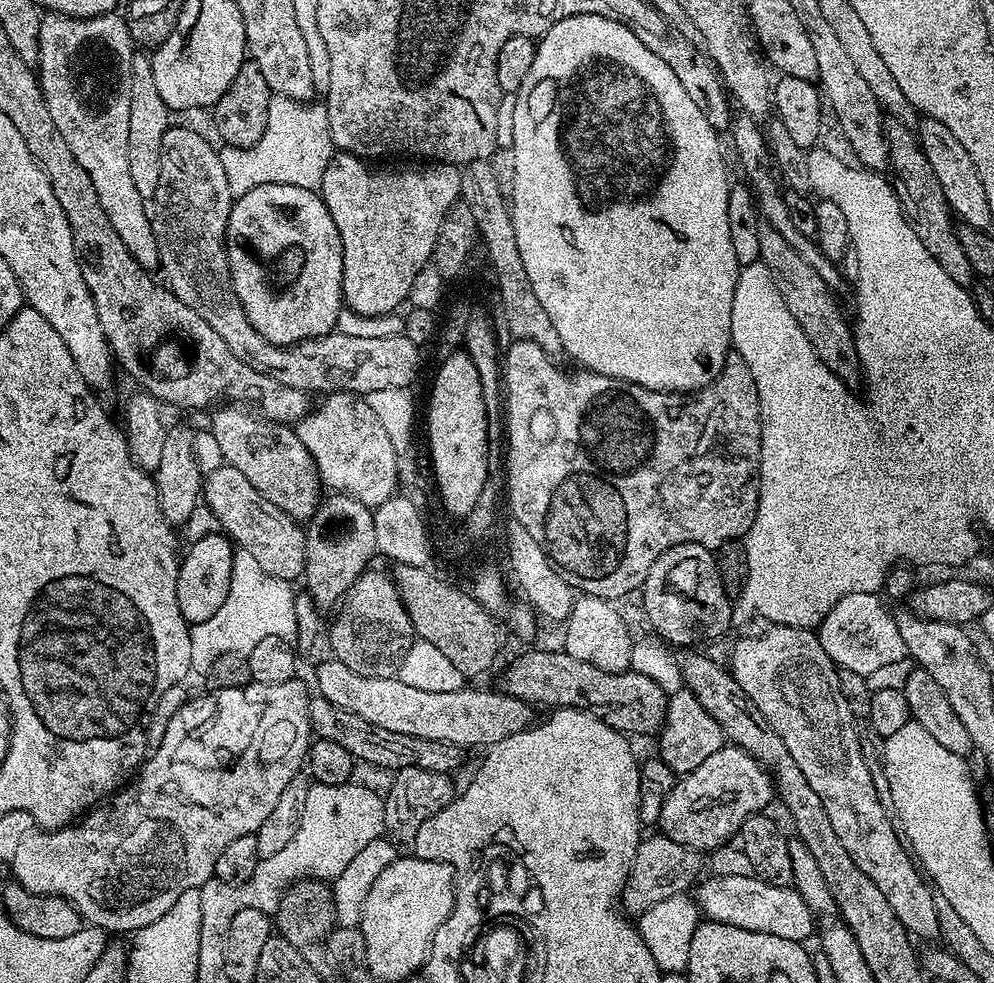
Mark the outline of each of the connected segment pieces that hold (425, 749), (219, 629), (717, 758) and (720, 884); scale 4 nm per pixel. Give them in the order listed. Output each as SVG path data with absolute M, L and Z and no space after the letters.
M319 694L309 699L308 721L319 739L338 742L338 746L342 746L342 750L349 752L357 761L365 760L376 768L421 768L452 774L455 773L455 768L463 766L466 756L465 749L457 744L430 738L414 738L410 734L394 734L394 730L382 730L382 726L374 726L366 722L366 718L358 718L358 714L350 714L350 710L334 706L334 702Z
M237 547L232 553L230 594L226 602L206 622L189 627L190 658L192 668L207 669L214 658L222 654L252 652L262 638L277 636L292 642L296 640L296 597L293 585L287 580L276 578L262 570L257 559L249 551Z
M725 746L718 750L718 754L710 754L698 770L683 773L677 779L675 786L666 794L666 802L662 802L662 814L658 825L659 831L669 836L687 848L694 848L701 854L707 854L714 848L721 848L729 843L739 833L742 822L750 818L755 812L767 809L767 804L777 795L772 773L757 762L748 752L735 746Z
M709 875L694 888L694 899L703 915L710 920L738 926L744 930L758 930L762 934L774 934L778 938L790 938L801 942L814 932L814 914L810 906L796 892L795 887L783 888L757 876L750 878L722 878Z

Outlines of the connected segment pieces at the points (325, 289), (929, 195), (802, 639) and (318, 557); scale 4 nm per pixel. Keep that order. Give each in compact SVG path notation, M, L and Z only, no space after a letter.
M267 184L254 186L246 194L235 197L228 219L228 269L232 275L232 289L246 310L246 318L258 334L271 344L287 346L327 336L337 327L336 319L344 304L342 290L342 238L330 210L326 210L319 191L290 186Z
M889 119L884 129L884 137L888 140L887 167L892 168L890 181L897 198L900 200L901 210L918 238L922 240L935 261L939 263L954 282L965 286L971 285L974 273L966 253L962 251L962 242L958 242L956 233L957 221L952 214L952 208L946 202L946 194L942 194L942 186L938 177L930 167L930 162L922 150L917 133L907 128L902 121Z
M774 624L765 629L761 636L744 636L733 646L732 664L730 663L733 678L748 695L748 701L763 714L768 725L778 734L778 738L786 742L790 758L798 762L798 770L806 774L806 782L810 782L814 794L822 798L822 806L826 806L826 814L830 814L830 826L834 826L838 842L846 846L858 870L862 870L862 874L866 874L870 882L874 882L874 886L882 890L882 894L886 894L886 902L890 902L894 914L913 937L921 936L922 939L928 940L924 942L935 941L940 935L936 912L937 897L926 883L917 861L910 855L897 825L890 819L889 809L878 798L874 781L863 762L858 734L855 733L856 722L851 716L846 698L843 697L836 663L827 656L813 629L795 628L785 624Z
M328 494L323 497L319 508L307 521L305 546L306 558L305 568L302 575L307 595L312 597L312 603L317 609L335 609L339 605L342 597L354 586L356 579L369 567L372 556L377 555L376 539L374 538L374 518L373 509L367 504L358 502L358 498L343 494Z

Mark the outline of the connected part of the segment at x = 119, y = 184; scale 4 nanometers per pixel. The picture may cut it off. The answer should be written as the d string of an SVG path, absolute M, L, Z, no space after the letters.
M48 12L41 15L38 30L38 79L40 92L46 102L46 110L50 110L50 118L54 118L54 126L66 138L66 146L70 146L70 154L78 158L78 166L90 174L90 182L94 182L94 190L98 194L98 202L102 202L102 210L106 210L106 218L110 218L110 226L122 238L122 246L130 250L134 262L138 262L145 270L160 268L160 251L154 238L149 209L145 197L138 194L134 186L134 178L130 178L130 158L128 157L128 139L130 138L130 62L134 45L128 29L128 21L116 12L107 12L104 16L63 16L60 12Z

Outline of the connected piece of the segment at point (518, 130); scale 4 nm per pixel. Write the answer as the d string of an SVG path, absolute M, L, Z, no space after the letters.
M578 14L562 18L562 22L539 37L534 66L530 66L526 82L522 82L514 111L510 207L522 266L526 266L530 286L534 286L538 302L542 302L546 314L550 314L550 322L554 322L554 330L558 330L558 338L564 343L564 352L572 355L581 369L659 392L695 394L699 388L714 382L724 368L732 343L730 310L738 265L734 245L730 242L730 222L726 222L730 179L716 136L719 136L717 129L712 128L710 122L706 122L706 114L694 106L690 94L686 94L682 82L678 82L678 74L674 74L654 50L648 50L622 22L598 14Z

